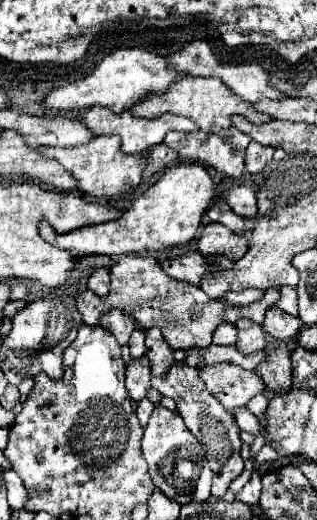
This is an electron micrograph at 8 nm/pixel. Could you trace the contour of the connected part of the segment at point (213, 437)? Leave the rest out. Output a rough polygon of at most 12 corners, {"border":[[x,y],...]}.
{"border":[[175,363],[155,389],[205,447],[225,495],[245,469],[241,429],[211,397],[197,367]]}

